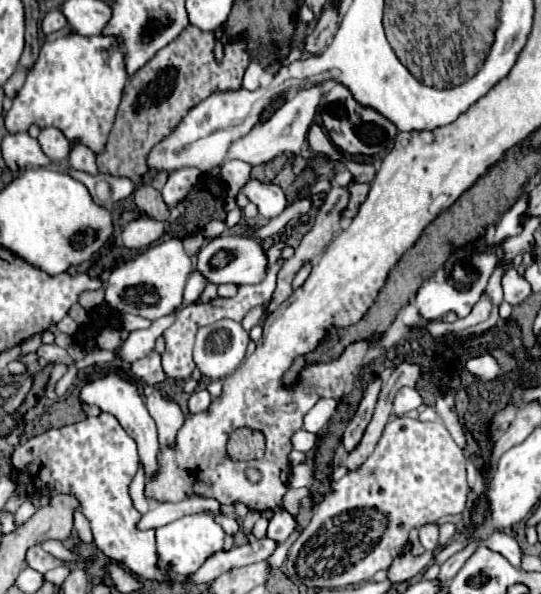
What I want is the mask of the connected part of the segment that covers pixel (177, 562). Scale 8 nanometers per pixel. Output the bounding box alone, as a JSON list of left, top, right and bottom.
[157,514,225,576]

